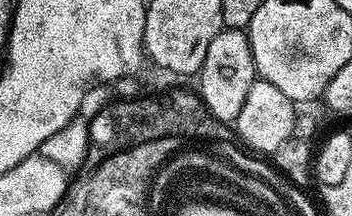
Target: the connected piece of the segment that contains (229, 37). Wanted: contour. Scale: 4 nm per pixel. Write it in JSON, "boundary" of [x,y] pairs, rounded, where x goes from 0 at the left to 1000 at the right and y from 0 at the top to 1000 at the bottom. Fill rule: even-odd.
{"boundary":[[[639,125],[619,171],[608,171],[608,190],[597,190],[597,227],[585,227],[585,282],[574,282],[563,333],[563,435],[580,463],[585,505],[597,505],[619,560],[659,579],[676,523],[688,523],[688,468],[699,468],[699,431],[710,431],[710,394],[730,356],[702,139]]]}

